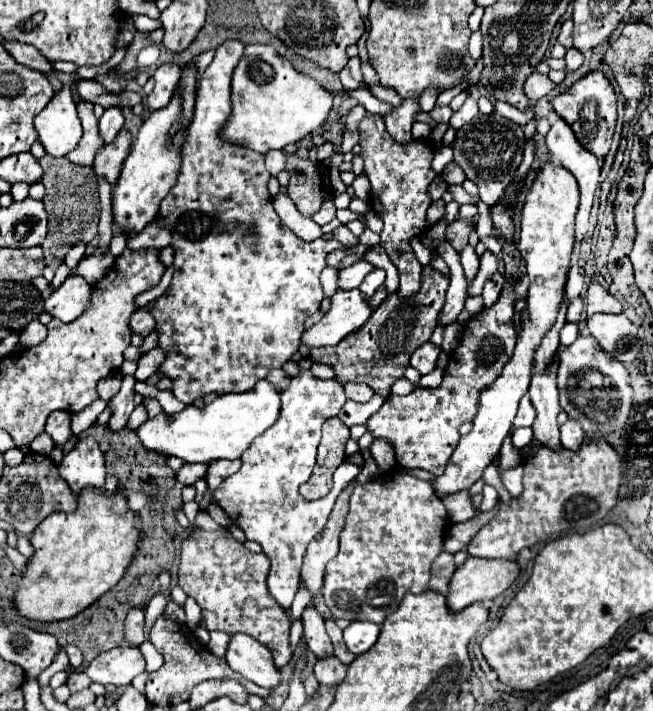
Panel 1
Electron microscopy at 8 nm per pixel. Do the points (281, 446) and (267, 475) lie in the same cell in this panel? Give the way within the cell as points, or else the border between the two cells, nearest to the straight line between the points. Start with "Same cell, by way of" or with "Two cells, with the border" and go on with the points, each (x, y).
Same cell, by way of (280, 462)

